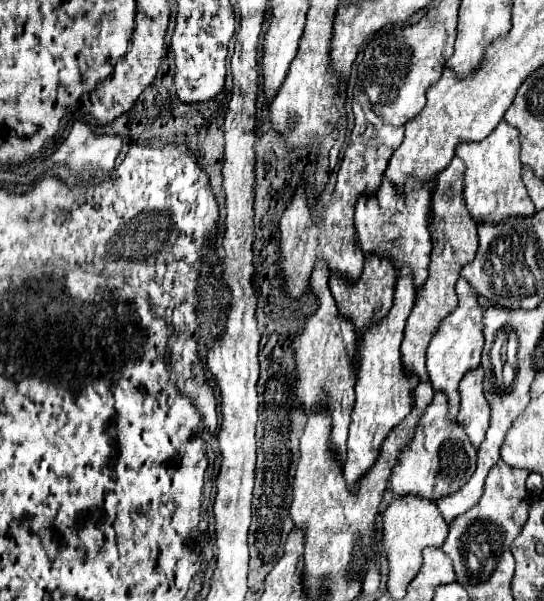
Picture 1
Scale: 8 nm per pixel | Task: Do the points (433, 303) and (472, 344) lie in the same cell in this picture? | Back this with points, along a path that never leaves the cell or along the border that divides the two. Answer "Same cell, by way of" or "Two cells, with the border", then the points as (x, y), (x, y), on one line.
Two cells, with the border (429, 380), (426, 365), (427, 350), (442, 319), (450, 315), (458, 306), (459, 301), (455, 286), (458, 279), (461, 278)

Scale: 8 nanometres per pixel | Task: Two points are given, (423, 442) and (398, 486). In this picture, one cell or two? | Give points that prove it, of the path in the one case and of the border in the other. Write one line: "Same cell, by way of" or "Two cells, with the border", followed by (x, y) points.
Same cell, by way of (411, 462)

